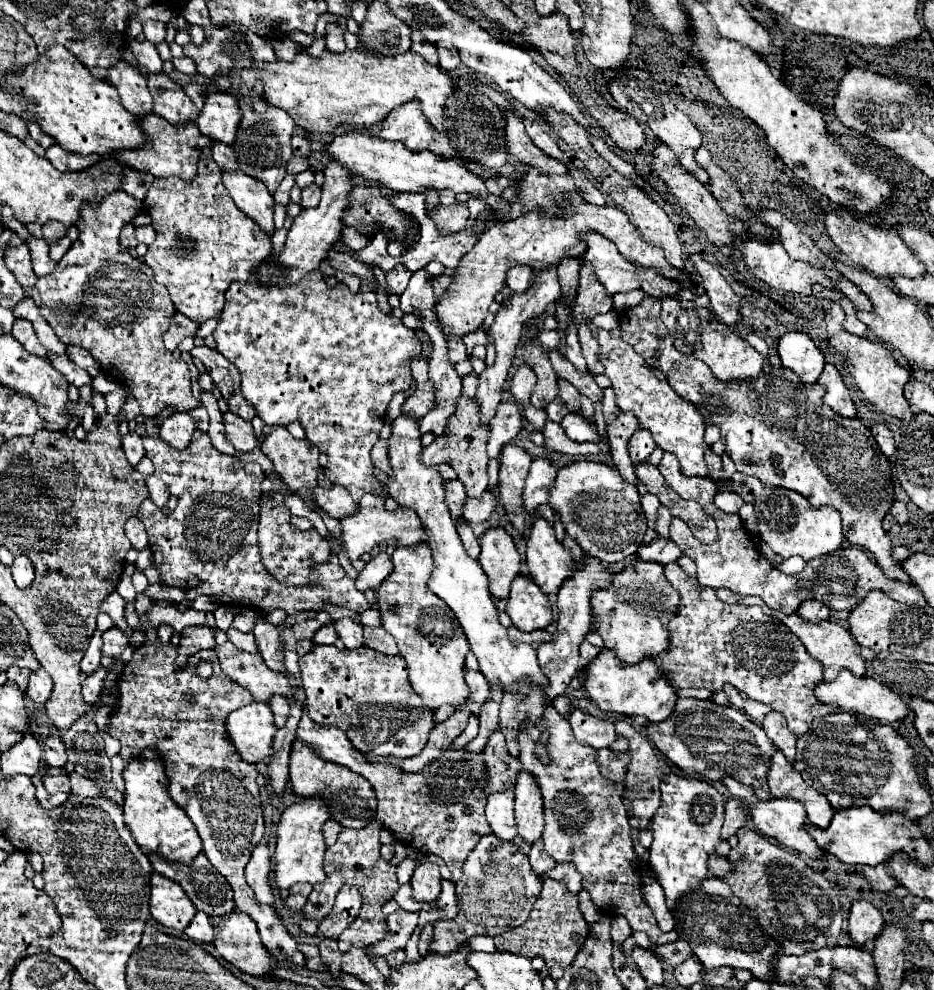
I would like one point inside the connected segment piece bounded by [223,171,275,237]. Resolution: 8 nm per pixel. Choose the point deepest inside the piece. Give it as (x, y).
(250, 195)

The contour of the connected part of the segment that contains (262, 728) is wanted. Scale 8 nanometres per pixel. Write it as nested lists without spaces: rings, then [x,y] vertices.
[[[253,701],[251,705],[231,711],[225,729],[231,745],[247,763],[259,763],[271,755],[277,727],[267,703]]]

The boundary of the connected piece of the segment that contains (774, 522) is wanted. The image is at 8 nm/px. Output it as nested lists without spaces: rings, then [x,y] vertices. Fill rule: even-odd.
[[[765,487],[763,495],[755,501],[755,515],[759,519],[759,533],[769,543],[769,547],[781,557],[789,559],[793,555],[803,557],[805,561],[835,551],[843,545],[841,517],[833,507],[809,507],[807,499],[791,489],[783,487]]]

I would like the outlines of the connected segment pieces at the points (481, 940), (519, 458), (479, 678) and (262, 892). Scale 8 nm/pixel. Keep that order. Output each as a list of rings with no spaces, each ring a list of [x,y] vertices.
[[[471,937],[469,941],[465,941],[465,947],[473,947],[473,951],[497,951],[495,945],[493,945],[493,939],[491,937]]]
[[[507,443],[501,449],[501,467],[499,467],[499,499],[505,507],[507,519],[515,525],[515,529],[523,535],[529,533],[531,521],[523,511],[521,491],[525,487],[525,477],[529,473],[531,455],[517,447]]]
[[[467,671],[467,673],[465,673],[465,681],[467,681],[469,689],[471,689],[469,709],[471,709],[473,715],[479,715],[481,705],[491,697],[491,687],[489,687],[489,683],[485,681],[483,673],[479,673],[479,671]]]
[[[257,845],[247,867],[245,867],[245,877],[247,877],[247,883],[249,887],[253,889],[255,897],[259,903],[269,903],[273,905],[275,903],[275,895],[273,895],[273,887],[269,883],[269,871],[271,871],[271,853],[269,853],[269,847],[267,845]]]

